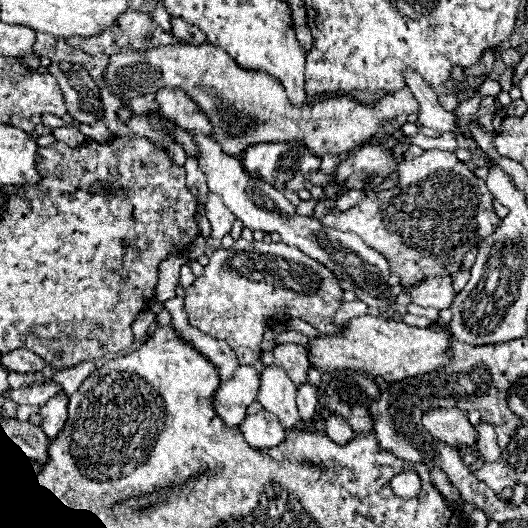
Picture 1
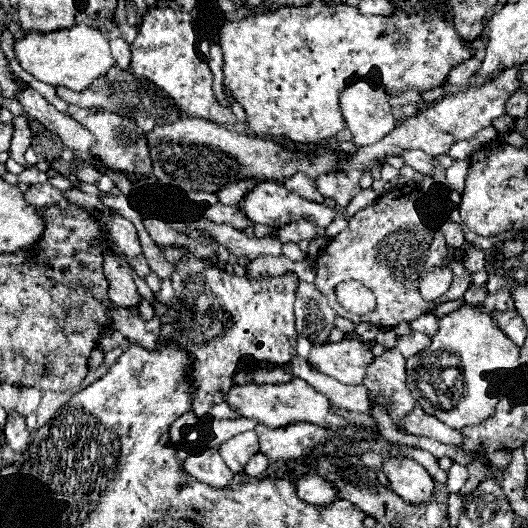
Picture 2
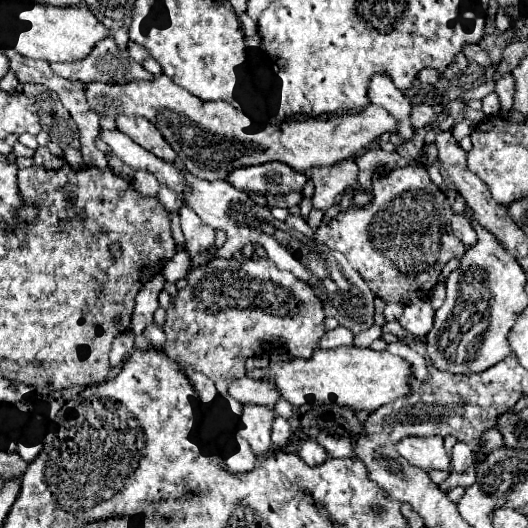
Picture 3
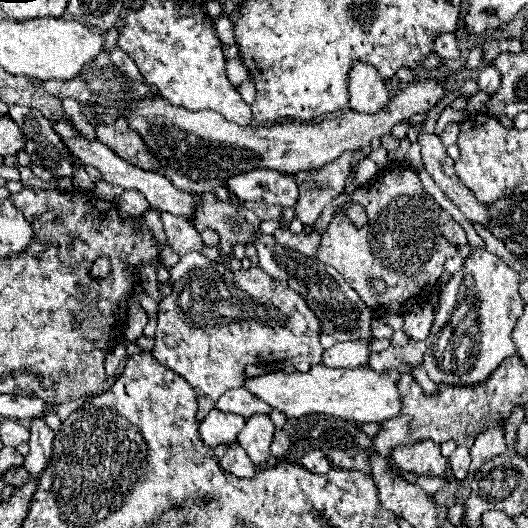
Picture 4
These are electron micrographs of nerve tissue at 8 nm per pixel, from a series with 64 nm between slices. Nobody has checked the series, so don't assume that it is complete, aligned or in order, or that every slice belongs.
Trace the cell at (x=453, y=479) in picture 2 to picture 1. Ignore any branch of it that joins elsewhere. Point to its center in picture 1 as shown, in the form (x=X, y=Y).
(x=486, y=434)

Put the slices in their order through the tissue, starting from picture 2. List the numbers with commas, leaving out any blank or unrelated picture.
2, 4, 3, 1

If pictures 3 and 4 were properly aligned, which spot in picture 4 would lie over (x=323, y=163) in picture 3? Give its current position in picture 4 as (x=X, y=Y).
(x=312, y=173)

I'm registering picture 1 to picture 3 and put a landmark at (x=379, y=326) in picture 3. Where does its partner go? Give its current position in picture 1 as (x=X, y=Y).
(x=400, y=301)

